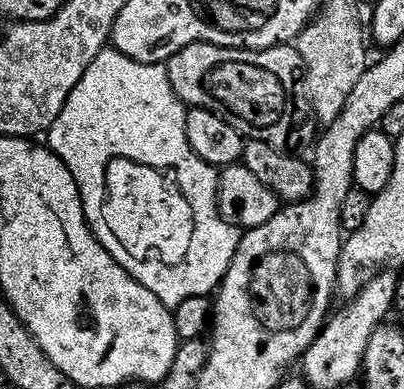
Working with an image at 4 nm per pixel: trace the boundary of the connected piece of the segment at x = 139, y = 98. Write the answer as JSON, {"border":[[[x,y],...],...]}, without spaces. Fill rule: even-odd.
{"border":[[[109,45],[102,48],[94,61],[90,61],[78,85],[70,89],[70,97],[66,97],[62,113],[58,113],[46,132],[47,146],[64,162],[66,169],[70,169],[80,190],[88,226],[92,228],[96,240],[110,253],[110,257],[116,256],[116,249],[110,233],[106,231],[106,223],[100,217],[100,205],[104,203],[100,201],[104,199],[104,161],[134,163],[158,173],[168,181],[168,185],[176,187],[178,195],[190,209],[190,239],[194,239],[182,271],[178,271],[178,267],[176,271],[168,267],[162,269],[162,265],[152,263],[134,265],[128,259],[117,261],[130,277],[146,285],[146,289],[150,289],[150,293],[154,293],[158,301],[170,309],[176,307],[178,301],[186,301],[186,297],[208,295],[219,288],[242,234],[241,228],[226,222],[216,207],[218,171],[211,163],[202,161],[194,149],[190,149],[190,141],[186,141],[185,110],[185,104],[181,103],[170,85],[168,68],[164,63],[134,61]]]}

